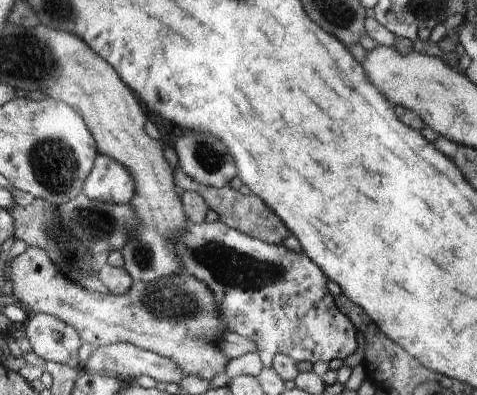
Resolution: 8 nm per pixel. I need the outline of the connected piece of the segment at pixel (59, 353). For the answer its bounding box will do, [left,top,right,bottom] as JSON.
[23,313,82,372]

